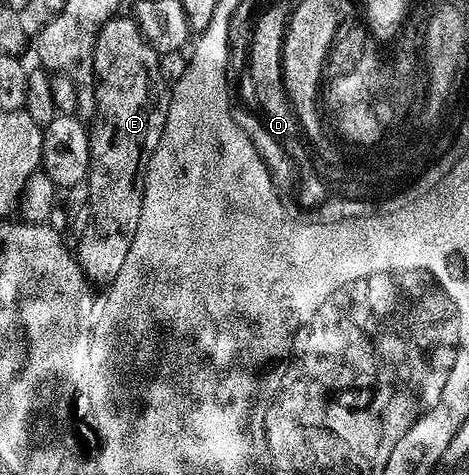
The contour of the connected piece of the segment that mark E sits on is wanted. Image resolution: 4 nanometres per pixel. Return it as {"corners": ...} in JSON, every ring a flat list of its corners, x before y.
{"corners":[[116,16,110,18,108,22,101,28,101,32,97,36,97,44,95,45,95,95,97,96,97,108,95,116,89,126,91,135,91,167,87,173,86,184,89,188,89,200,86,209,91,210,91,219,87,222,87,227,83,230,83,235,79,238,79,243,73,246,73,253,79,260,79,267,87,273,92,283,110,284,117,276,117,272,121,272,121,267,125,261,125,256,129,253,129,244,133,244,133,236,137,236,137,224,141,221,141,204,145,196,145,176,147,175,147,165,153,156,153,152,157,148,157,144,161,140,161,132,165,128,165,120,167,119,167,109,169,108,170,93,165,92,163,77,161,76,161,68,159,67,159,54,147,42,146,36,139,30,139,26,134,17]]}

